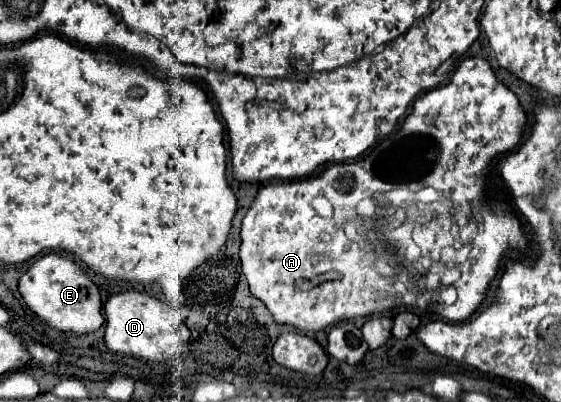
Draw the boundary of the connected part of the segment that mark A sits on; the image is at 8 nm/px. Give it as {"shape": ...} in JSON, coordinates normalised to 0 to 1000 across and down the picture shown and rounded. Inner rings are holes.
{"shape":[[[831,144],[831,149],[827,149],[816,169],[813,169],[813,179],[809,179],[806,199],[802,199],[795,214],[774,219],[774,224],[759,229],[756,239],[749,239],[749,244],[738,254],[734,284],[720,299],[717,318],[709,318],[706,328],[699,328],[695,338],[688,338],[684,348],[677,348],[677,353],[674,353],[674,358],[670,358],[670,363],[656,378],[656,388],[652,388],[652,393],[642,393],[642,398],[631,398],[631,403],[588,408],[588,413],[581,413],[581,418],[574,423],[574,433],[567,433],[567,438],[553,438],[553,443],[545,443],[545,448],[520,448],[520,453],[488,453],[488,458],[471,463],[471,468],[460,478],[460,488],[456,488],[453,507],[446,512],[446,522],[439,527],[439,537],[435,537],[435,547],[431,547],[431,572],[428,572],[428,587],[431,587],[431,612],[428,612],[428,652],[431,652],[431,677],[435,677],[435,687],[439,687],[442,706],[446,706],[446,726],[474,756],[474,766],[485,776],[485,786],[488,786],[496,801],[503,801],[503,806],[520,806],[520,811],[528,811],[528,816],[535,816],[535,821],[545,821],[545,826],[563,826],[563,821],[574,821],[574,816],[581,816],[581,811],[588,811],[588,806],[599,806],[602,796],[624,796],[624,791],[638,791],[638,786],[663,786],[663,781],[670,781],[670,776],[688,776],[688,771],[709,766],[709,761],[713,761],[713,751],[717,751],[717,721],[720,721],[727,736],[734,731],[734,746],[745,746],[747,697],[736,692],[738,697],[734,701],[734,697],[731,697],[731,687],[717,687],[717,692],[713,692],[713,682],[706,682],[706,677],[702,677],[702,667],[692,667],[692,657],[667,657],[667,647],[670,647],[670,629],[665,622],[658,622],[654,629],[652,622],[645,617],[643,624],[638,624],[638,617],[624,617],[627,612],[627,602],[613,587],[610,562],[613,562],[620,547],[627,547],[627,542],[631,542],[638,502],[649,498],[651,493],[663,490],[663,485],[670,478],[702,473],[702,468],[709,468],[709,463],[724,463],[724,468],[731,468],[731,473],[749,473],[749,468],[756,468],[756,463],[766,463],[791,478],[791,483],[806,498],[806,507],[809,507],[809,525],[806,515],[800,510],[797,512],[788,502],[777,500],[770,505],[750,505],[747,500],[738,500],[731,502],[731,507],[738,505],[742,510],[731,510],[725,520],[727,525],[702,522],[702,530],[701,520],[695,520],[695,542],[699,537],[699,542],[702,540],[708,545],[708,535],[713,535],[709,527],[717,527],[717,542],[711,545],[711,552],[709,547],[706,552],[697,552],[695,567],[699,570],[690,567],[688,550],[684,555],[681,552],[679,560],[674,557],[670,570],[681,582],[683,567],[686,567],[686,572],[701,572],[720,560],[724,560],[724,570],[729,567],[729,572],[736,572],[733,652],[740,654],[745,649],[743,622],[747,622],[747,614],[752,619],[754,632],[765,632],[772,647],[772,659],[761,669],[761,677],[758,674],[756,687],[759,692],[759,701],[749,734],[758,751],[763,751],[763,766],[766,766],[770,776],[784,781],[788,791],[795,791],[795,796],[802,796],[802,801],[824,801],[824,796],[831,796],[834,786],[841,786],[841,776],[845,776],[845,771],[856,761],[856,751],[863,746],[866,716],[870,716],[873,697],[881,692],[881,682],[884,682],[884,672],[888,672],[891,647],[898,642],[898,632],[902,632],[909,617],[920,617],[920,622],[927,622],[927,627],[934,627],[934,622],[938,622],[938,587],[934,587],[934,577],[930,577],[930,562],[927,562],[923,542],[909,527],[909,512],[906,512],[906,507],[898,507],[895,498],[884,498],[884,507],[870,507],[870,502],[863,502],[863,448],[866,448],[866,428],[870,428],[870,418],[873,418],[873,403],[877,403],[884,388],[897,386],[897,381],[906,378],[906,373],[913,373],[913,368],[927,353],[927,343],[930,343],[930,323],[934,323],[934,308],[938,308],[938,279],[930,274],[930,264],[927,264],[927,254],[923,254],[920,234],[916,234],[916,229],[909,229],[909,224],[906,224],[895,204],[888,204],[888,199],[884,199],[884,189],[881,189],[881,179],[877,179],[873,159],[870,159],[863,144]],[[770,348],[777,348],[777,418],[770,418]],[[784,522],[786,535],[781,540],[772,537],[772,530],[781,530]],[[809,537],[813,537],[816,560],[820,562],[820,600],[813,600],[804,582],[806,557],[809,557]],[[824,600],[825,604],[838,604],[841,609],[838,637],[834,637],[836,624],[822,624],[829,622],[820,619],[824,614]],[[797,612],[806,612],[813,619],[793,617]],[[804,627],[825,627],[825,654],[824,639],[820,639],[820,649],[806,654],[800,634]],[[788,657],[809,657],[809,662],[816,662],[820,672],[827,662],[827,672],[820,679],[820,697],[813,697],[809,706],[790,706],[795,711],[806,709],[813,716],[813,721],[816,721],[816,746],[813,746],[806,761],[795,761],[795,756],[781,751],[781,731],[777,726],[781,716],[763,716],[763,706],[766,706],[766,697],[770,697],[770,682],[777,682],[777,677],[788,667]]]}

